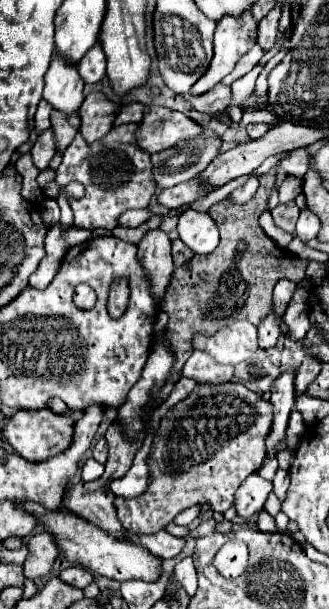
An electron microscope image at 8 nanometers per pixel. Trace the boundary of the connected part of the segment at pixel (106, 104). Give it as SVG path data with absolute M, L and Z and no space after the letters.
M90 93L82 107L78 109L80 115L80 133L86 143L94 143L102 139L114 123L114 111L118 109L116 101L106 101L102 93Z

